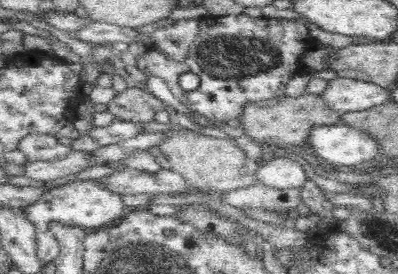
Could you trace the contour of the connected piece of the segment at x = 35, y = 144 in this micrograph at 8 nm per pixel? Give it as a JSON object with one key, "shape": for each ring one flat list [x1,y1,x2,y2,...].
{"shape":[[54,133,26,134,20,141,18,149,30,162,63,159,70,153,71,147,62,145,58,141,59,138,59,134]]}

